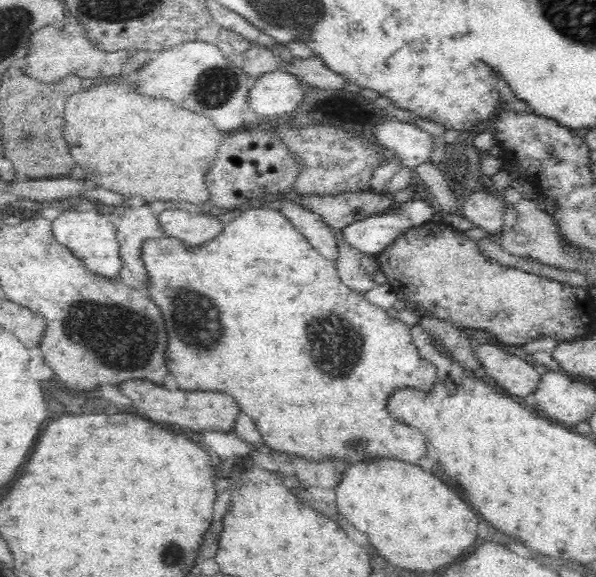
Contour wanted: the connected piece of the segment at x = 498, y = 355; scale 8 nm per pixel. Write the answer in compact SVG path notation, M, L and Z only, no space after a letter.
M482 344L475 354L482 372L495 379L496 386L509 396L517 399L536 391L542 375L534 369L534 362L521 353L510 354L499 346Z

